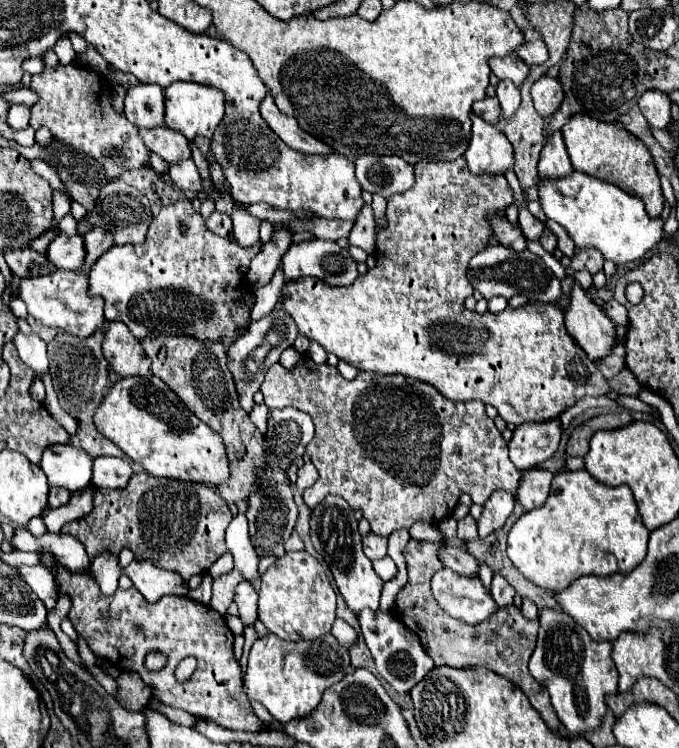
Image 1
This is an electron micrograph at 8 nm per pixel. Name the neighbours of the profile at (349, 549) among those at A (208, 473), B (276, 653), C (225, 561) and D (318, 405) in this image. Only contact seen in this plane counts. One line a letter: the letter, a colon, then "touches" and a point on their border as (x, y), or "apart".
A: apart
B: apart
C: apart
D: touches (334, 495)

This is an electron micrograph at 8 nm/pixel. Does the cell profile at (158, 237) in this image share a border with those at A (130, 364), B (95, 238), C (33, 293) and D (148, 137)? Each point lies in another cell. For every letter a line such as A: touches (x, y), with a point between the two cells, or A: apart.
A: touches (126, 327)
B: touches (98, 258)
C: touches (96, 296)
D: apart

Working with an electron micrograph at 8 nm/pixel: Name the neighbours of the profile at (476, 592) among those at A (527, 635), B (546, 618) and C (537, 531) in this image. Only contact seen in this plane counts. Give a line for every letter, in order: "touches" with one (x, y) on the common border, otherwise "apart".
A: touches (448, 613)
B: apart
C: apart

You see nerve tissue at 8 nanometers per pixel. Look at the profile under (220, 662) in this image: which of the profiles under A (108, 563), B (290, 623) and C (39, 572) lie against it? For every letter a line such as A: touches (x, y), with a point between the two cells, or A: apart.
A: touches (99, 586)
B: apart
C: touches (57, 585)

